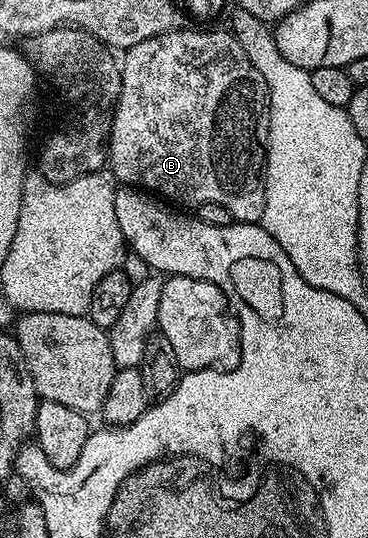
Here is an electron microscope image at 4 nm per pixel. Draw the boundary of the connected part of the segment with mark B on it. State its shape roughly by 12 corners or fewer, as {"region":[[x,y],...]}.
{"region":[[229,29],[121,55],[119,183],[261,223],[266,81]]}

